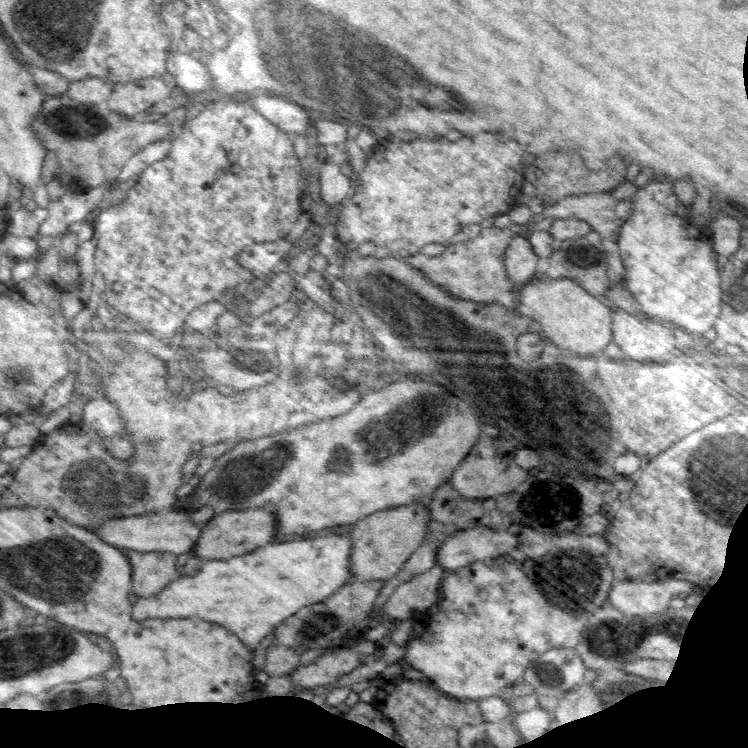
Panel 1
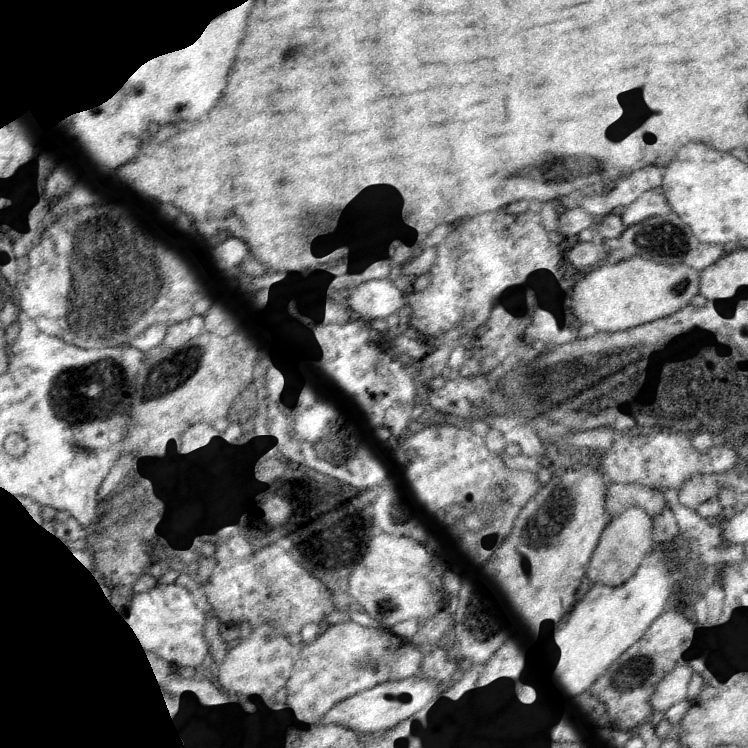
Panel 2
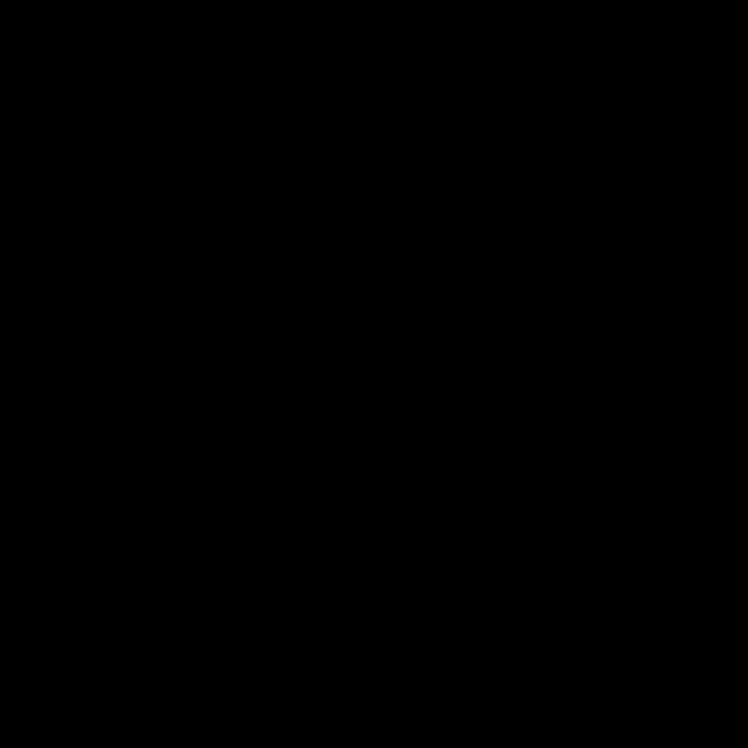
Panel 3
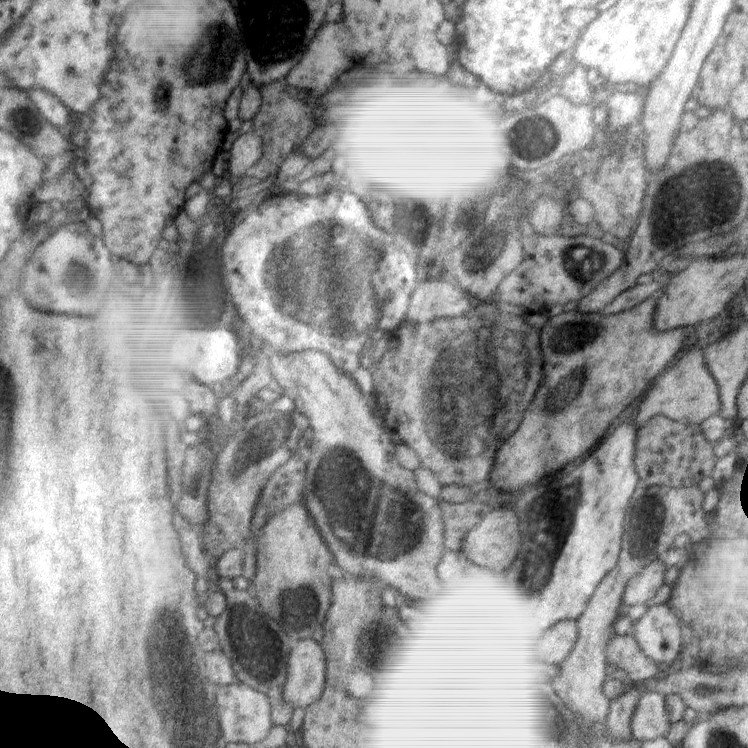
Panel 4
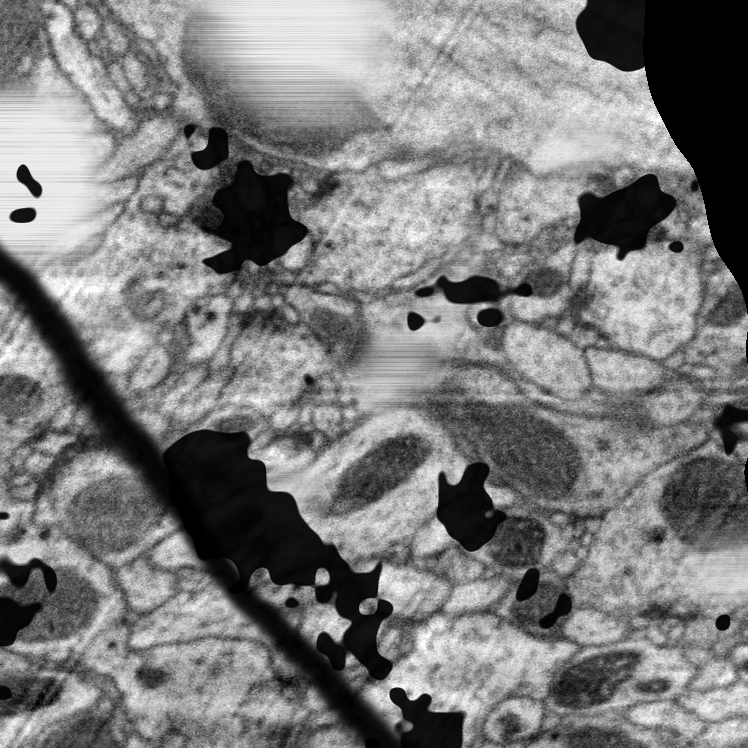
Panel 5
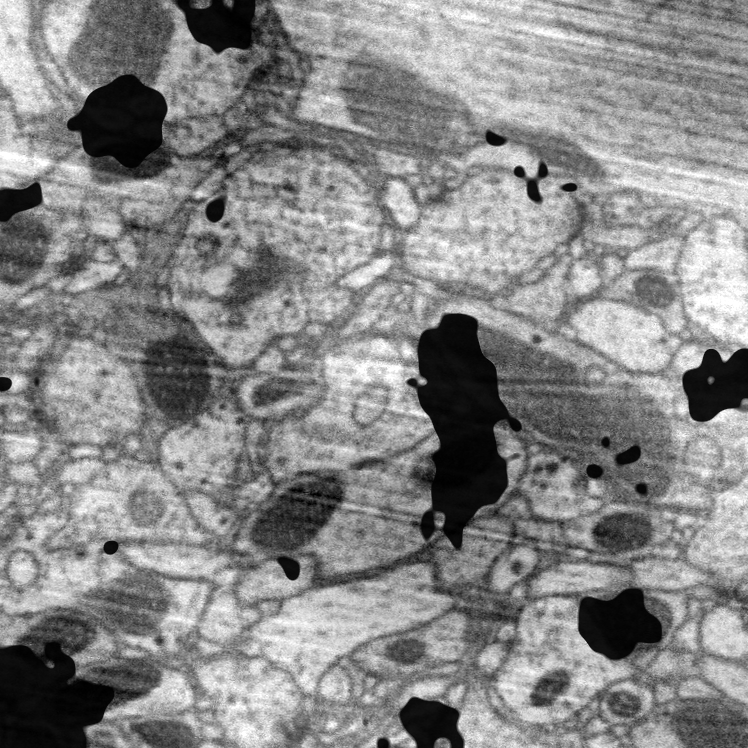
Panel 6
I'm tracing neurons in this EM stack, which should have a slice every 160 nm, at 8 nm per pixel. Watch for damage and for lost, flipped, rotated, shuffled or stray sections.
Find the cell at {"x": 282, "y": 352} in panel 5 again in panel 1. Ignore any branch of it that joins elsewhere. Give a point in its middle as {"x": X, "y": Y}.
{"x": 312, "y": 327}

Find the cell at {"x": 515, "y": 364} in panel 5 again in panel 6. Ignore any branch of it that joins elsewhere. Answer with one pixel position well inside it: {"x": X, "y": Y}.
{"x": 635, "y": 339}

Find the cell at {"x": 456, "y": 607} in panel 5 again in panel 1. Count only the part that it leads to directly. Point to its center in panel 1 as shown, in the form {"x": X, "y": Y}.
{"x": 532, "y": 544}

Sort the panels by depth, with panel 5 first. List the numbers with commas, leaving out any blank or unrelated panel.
5, 1, 6, 2, 4

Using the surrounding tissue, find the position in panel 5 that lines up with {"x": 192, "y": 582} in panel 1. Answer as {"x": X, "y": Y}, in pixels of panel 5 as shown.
{"x": 205, "y": 601}

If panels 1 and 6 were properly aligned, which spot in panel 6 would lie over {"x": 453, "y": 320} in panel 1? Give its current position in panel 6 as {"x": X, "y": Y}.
{"x": 519, "y": 352}

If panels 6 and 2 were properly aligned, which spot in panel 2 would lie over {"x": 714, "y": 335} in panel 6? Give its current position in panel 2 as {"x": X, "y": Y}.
{"x": 736, "y": 245}

